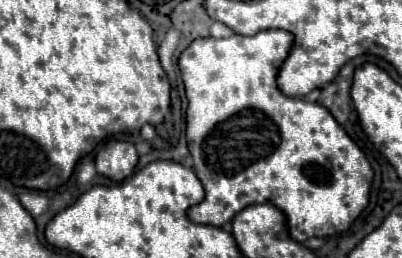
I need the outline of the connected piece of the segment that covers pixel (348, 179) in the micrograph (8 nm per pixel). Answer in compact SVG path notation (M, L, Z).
M261 30L253 36L233 34L229 38L197 38L197 40L191 42L191 46L187 46L181 52L179 70L181 70L183 84L185 84L185 96L187 96L187 102L189 102L187 112L185 112L187 148L193 156L193 170L195 170L197 178L201 180L201 184L205 188L203 202L199 202L199 204L195 204L187 210L187 216L189 216L191 222L209 224L209 226L223 226L225 222L229 222L245 206L249 206L249 204L267 204L269 202L269 204L277 206L287 216L289 236L297 242L303 242L311 236L331 236L331 234L347 230L355 222L355 218L361 214L361 210L367 206L369 188L371 188L371 180L373 180L373 170L371 170L371 164L367 162L365 154L359 150L359 146L347 136L347 132L337 124L337 120L329 114L329 110L325 110L317 102L305 102L301 98L289 98L289 96L281 94L281 90L275 84L277 68L287 58L291 44L293 44L293 36L285 30Z

